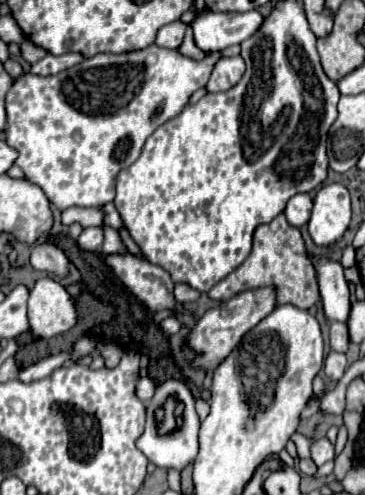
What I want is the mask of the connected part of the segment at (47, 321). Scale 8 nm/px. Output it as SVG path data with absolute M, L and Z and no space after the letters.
M54 279L36 281L28 299L28 323L36 337L54 337L76 325L76 303Z

